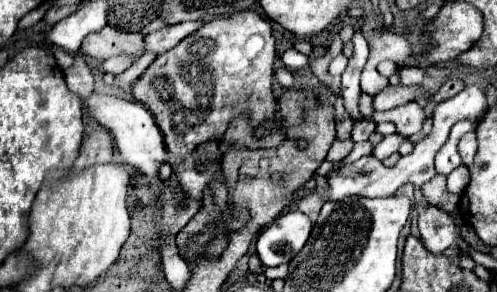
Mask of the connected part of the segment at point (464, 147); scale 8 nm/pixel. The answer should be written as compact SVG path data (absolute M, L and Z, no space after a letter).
M468 132L460 138L458 142L458 152L460 152L460 158L462 158L462 164L472 168L472 162L474 162L474 154L476 154L476 134L474 132Z

